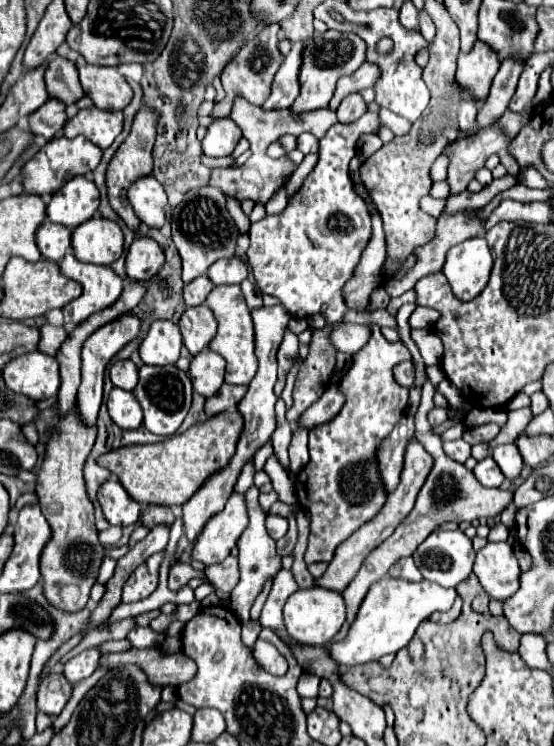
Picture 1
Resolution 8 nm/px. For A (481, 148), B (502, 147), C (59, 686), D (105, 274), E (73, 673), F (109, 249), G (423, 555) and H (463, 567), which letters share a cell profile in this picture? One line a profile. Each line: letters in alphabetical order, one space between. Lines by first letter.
A B
C
D
E
F
G H

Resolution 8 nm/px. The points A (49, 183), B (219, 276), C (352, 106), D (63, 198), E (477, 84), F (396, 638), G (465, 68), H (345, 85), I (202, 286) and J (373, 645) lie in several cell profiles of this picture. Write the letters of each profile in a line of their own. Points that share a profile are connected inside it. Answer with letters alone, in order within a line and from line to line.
A
B
C
D
E G
F J
H
I

